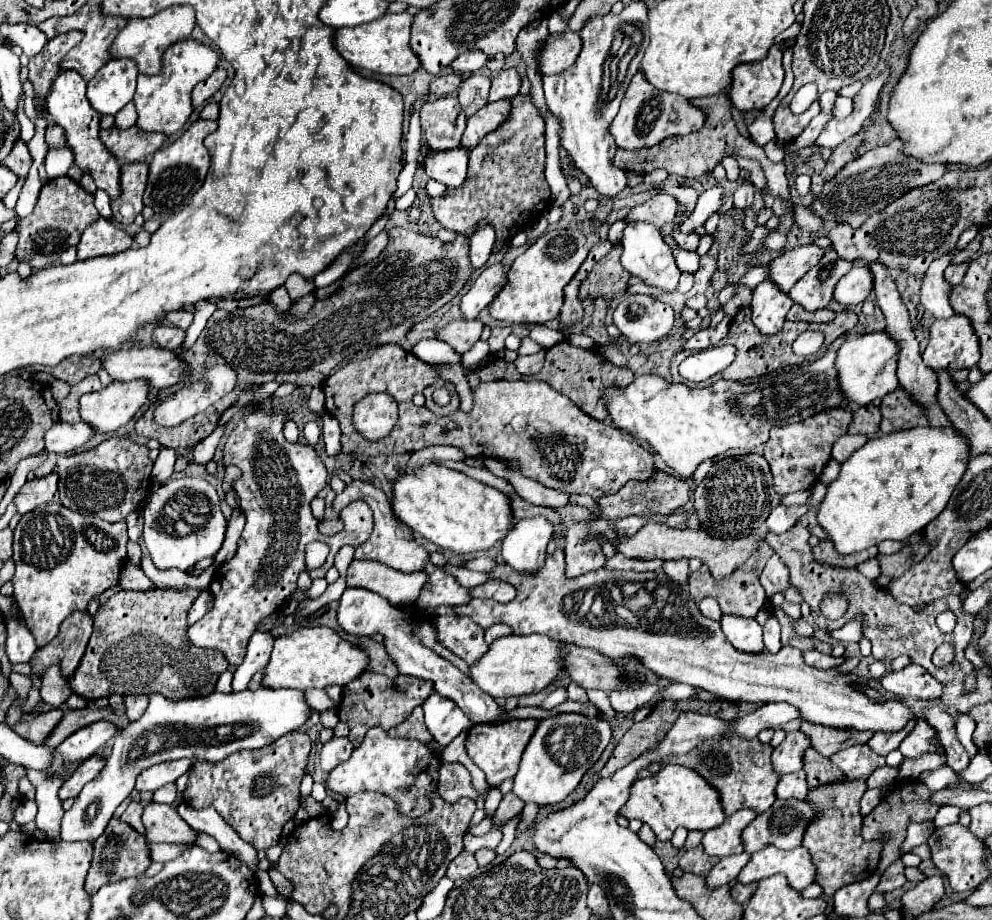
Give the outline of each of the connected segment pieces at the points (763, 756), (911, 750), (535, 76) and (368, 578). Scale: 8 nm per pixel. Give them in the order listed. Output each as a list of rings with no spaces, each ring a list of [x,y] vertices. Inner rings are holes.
[[[731,736],[719,740],[705,740],[703,744],[699,744],[697,748],[689,750],[683,756],[671,754],[665,760],[651,762],[649,772],[655,774],[667,764],[681,764],[701,774],[707,780],[707,784],[719,792],[719,800],[725,816],[731,816],[741,808],[751,808],[753,812],[761,814],[775,802],[775,784],[779,780],[779,776],[771,768],[771,752],[773,748],[769,744],[759,742],[757,738],[747,740],[747,738]]]
[[[919,720],[913,732],[899,746],[899,752],[905,758],[919,758],[923,754],[939,752],[939,750],[941,750],[941,744],[937,740],[937,732],[925,720]]]
[[[541,18],[541,20],[535,20],[533,24],[527,24],[519,36],[517,36],[517,52],[523,56],[523,60],[527,65],[527,77],[531,82],[531,88],[529,94],[532,102],[539,108],[540,112],[546,118],[550,112],[544,97],[542,90],[542,76],[538,71],[537,54],[539,54],[539,48],[543,46],[543,40],[549,36],[549,30],[547,30],[547,18]]]
[[[353,560],[347,568],[347,586],[365,588],[389,600],[393,606],[413,604],[427,580],[425,572],[393,572],[373,560]]]

